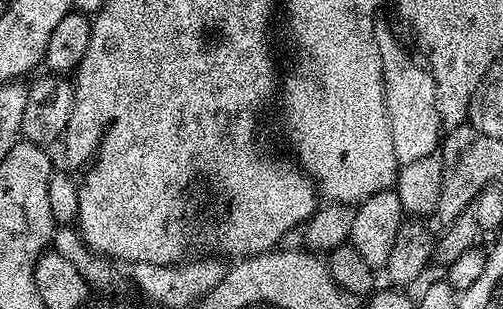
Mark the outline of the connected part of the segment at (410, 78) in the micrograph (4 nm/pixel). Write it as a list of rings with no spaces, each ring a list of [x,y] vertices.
[[[390,35],[381,36],[378,50],[382,52],[382,83],[386,86],[386,110],[390,113],[394,156],[399,165],[412,165],[412,161],[420,161],[420,157],[435,154],[444,135],[438,112],[438,85],[435,76],[402,48],[400,40]]]

